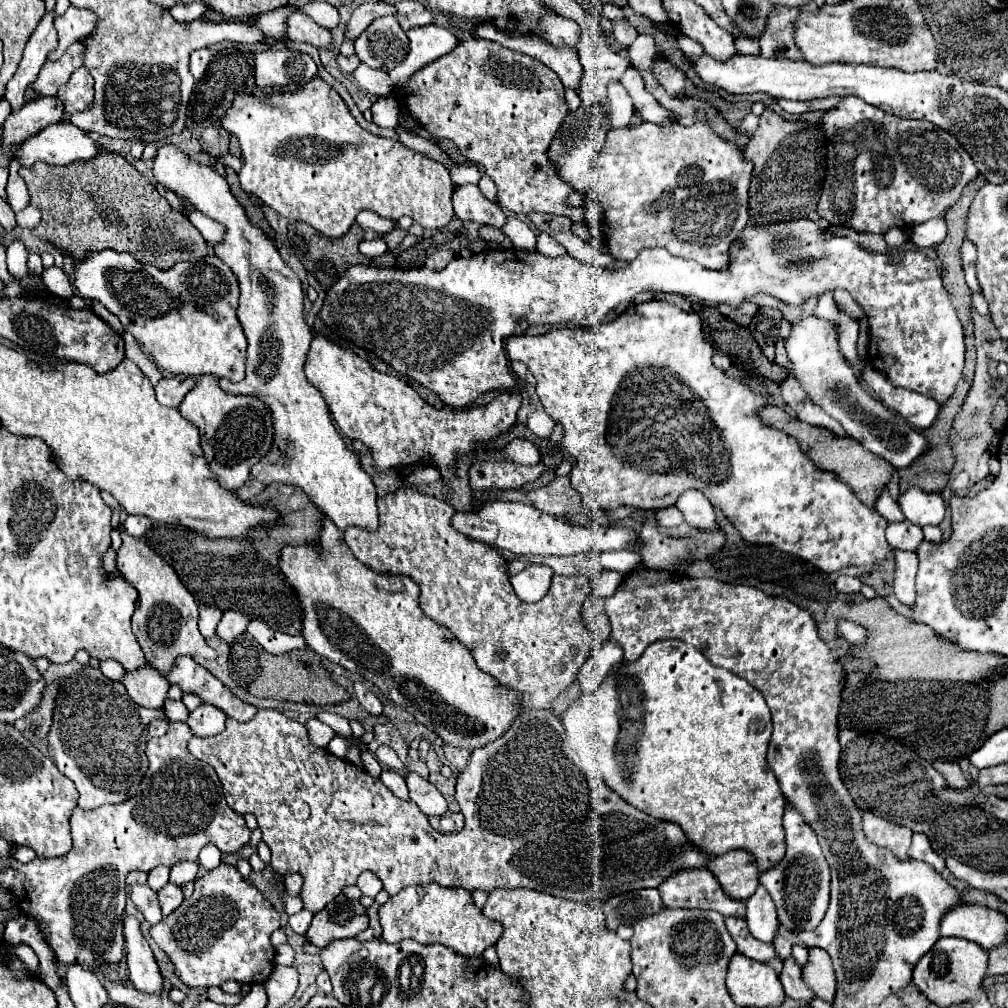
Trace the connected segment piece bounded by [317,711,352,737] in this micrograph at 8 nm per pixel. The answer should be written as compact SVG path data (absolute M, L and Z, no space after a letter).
M323 711L317 715L317 718L324 724L330 726L336 734L348 737L352 735L349 721L339 714Z

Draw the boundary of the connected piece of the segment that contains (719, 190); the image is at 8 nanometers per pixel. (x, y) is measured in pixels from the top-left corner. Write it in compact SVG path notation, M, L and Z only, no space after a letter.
M698 112L698 122L690 128L680 126L680 124L672 124L672 126L658 126L652 122L644 122L636 128L618 128L618 130L610 130L604 148L600 150L598 158L594 160L592 166L592 178L590 178L590 188L592 192L598 196L604 214L606 214L606 224L608 224L608 250L612 256L616 256L622 262L630 262L636 258L636 254L644 248L654 248L654 246L662 246L666 248L672 256L678 258L688 258L688 260L696 260L698 264L706 266L706 268L716 268L716 270L728 270L730 268L730 248L740 242L740 234L742 230L748 226L748 188L750 188L750 176L752 176L752 164L748 164L748 160L744 160L742 150L732 144L726 142L722 138L718 138L714 134L714 130L704 122L704 114Z

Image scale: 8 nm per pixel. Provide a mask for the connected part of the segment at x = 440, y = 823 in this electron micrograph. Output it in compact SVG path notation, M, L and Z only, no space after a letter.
M446 812L442 816L432 816L428 818L432 828L442 832L442 834L450 834L450 832L460 832L464 828L464 818L460 812Z

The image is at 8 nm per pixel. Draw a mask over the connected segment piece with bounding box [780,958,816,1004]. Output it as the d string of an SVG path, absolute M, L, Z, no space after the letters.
M790 958L790 960L784 962L784 970L782 970L782 974L780 974L780 980L782 980L784 990L786 990L786 994L788 994L790 998L802 1000L802 1002L806 1002L806 1004L810 1004L810 1002L816 998L814 992L810 990L810 986L802 980L802 970L800 970L800 966L796 964L794 958Z

